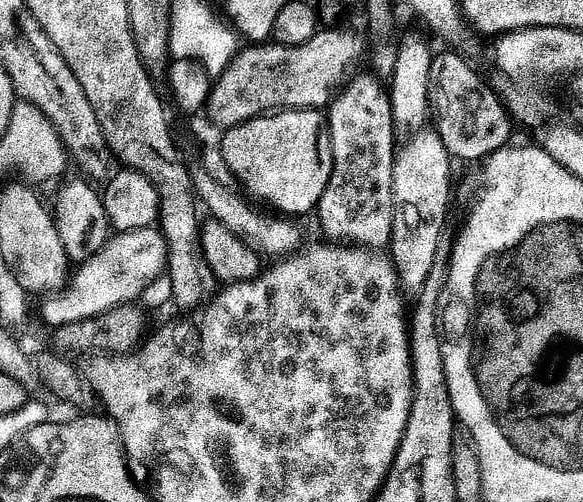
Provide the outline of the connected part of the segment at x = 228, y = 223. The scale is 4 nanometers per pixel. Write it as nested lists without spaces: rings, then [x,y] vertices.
[[[203,167],[197,174],[189,174],[192,178],[194,195],[197,197],[200,205],[205,209],[212,219],[217,220],[221,225],[227,227],[241,241],[252,247],[255,252],[267,257],[277,258],[288,255],[300,247],[302,243],[301,234],[298,228],[288,219],[271,220],[255,212],[243,199],[231,192],[223,183],[210,173],[208,167]]]

